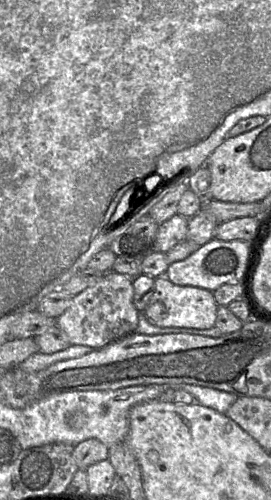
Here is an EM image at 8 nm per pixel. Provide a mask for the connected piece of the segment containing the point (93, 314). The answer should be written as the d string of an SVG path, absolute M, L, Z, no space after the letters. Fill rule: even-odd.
M108 271L95 285L73 297L70 306L56 318L56 326L65 332L71 345L85 345L100 349L112 341L135 332L138 326L138 310L133 304L132 279Z

